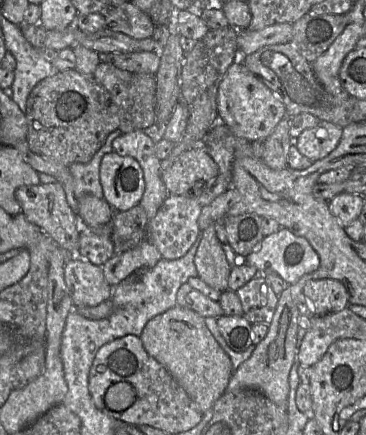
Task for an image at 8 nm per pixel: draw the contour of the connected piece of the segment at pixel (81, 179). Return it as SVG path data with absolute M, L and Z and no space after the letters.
M118 129L106 138L103 146L96 152L88 163L73 163L69 166L71 181L65 182L62 187L70 208L77 214L78 200L84 194L92 194L103 198L100 183L100 164L104 155L113 152L112 142L122 134Z

